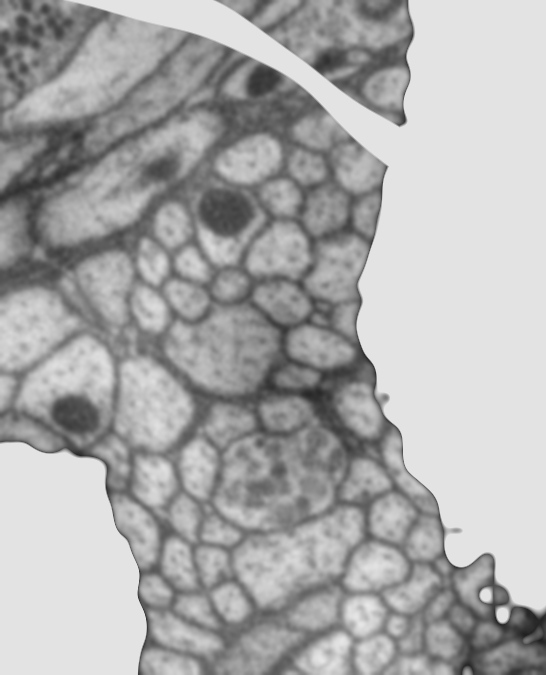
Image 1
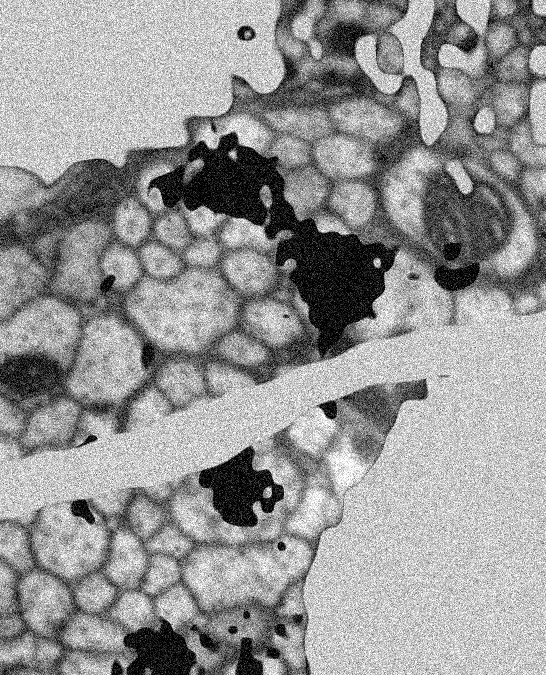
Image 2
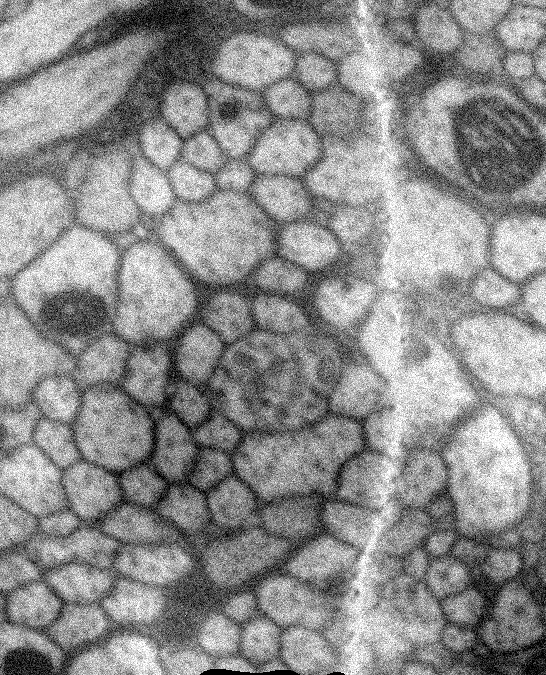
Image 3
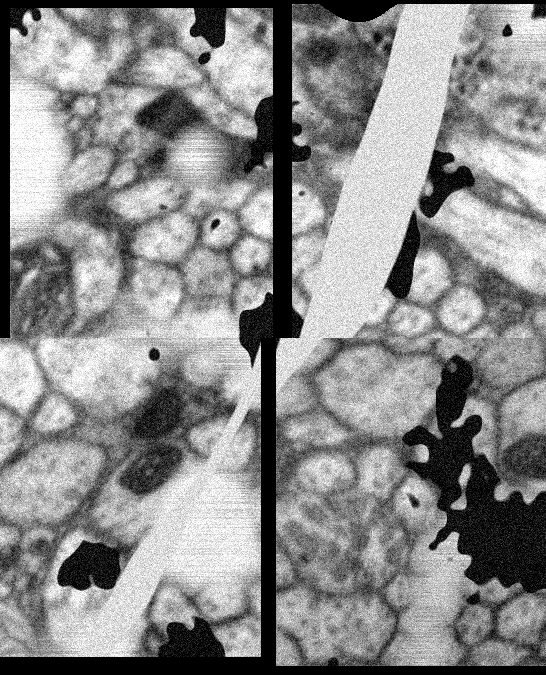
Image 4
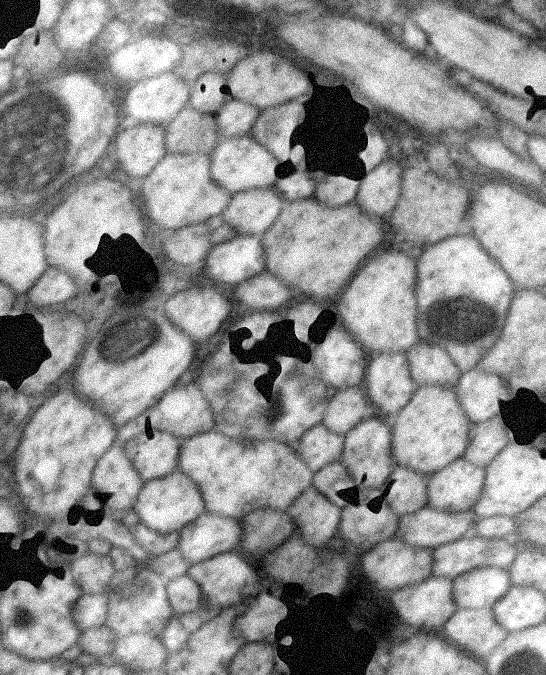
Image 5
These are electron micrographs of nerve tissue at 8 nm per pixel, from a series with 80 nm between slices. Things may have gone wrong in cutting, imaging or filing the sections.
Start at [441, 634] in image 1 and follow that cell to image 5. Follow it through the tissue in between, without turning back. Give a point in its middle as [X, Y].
[93, 572]

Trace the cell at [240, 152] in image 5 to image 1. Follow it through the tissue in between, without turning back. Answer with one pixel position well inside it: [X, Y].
[284, 250]

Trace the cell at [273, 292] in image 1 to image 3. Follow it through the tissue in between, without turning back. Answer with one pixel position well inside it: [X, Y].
[285, 200]

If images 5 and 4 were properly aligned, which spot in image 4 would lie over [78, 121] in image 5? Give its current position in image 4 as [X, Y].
[86, 260]

